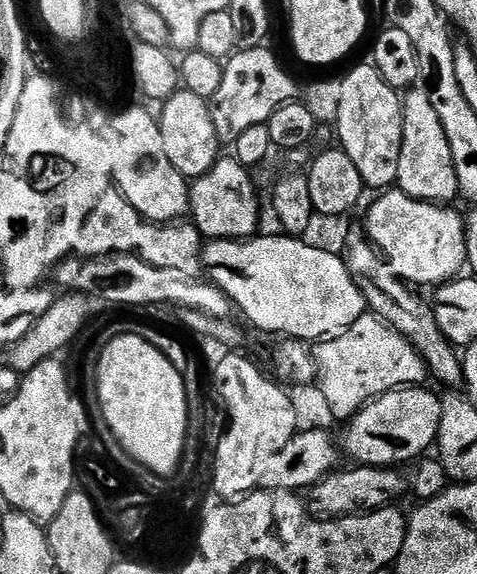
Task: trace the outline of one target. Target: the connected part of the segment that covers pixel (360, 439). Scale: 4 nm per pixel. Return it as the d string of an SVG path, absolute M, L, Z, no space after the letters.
M424 386L402 387L380 395L366 407L362 407L352 419L348 420L345 431L344 454L353 458L354 464L362 467L400 468L401 463L412 464L434 446L441 424L441 399Z

